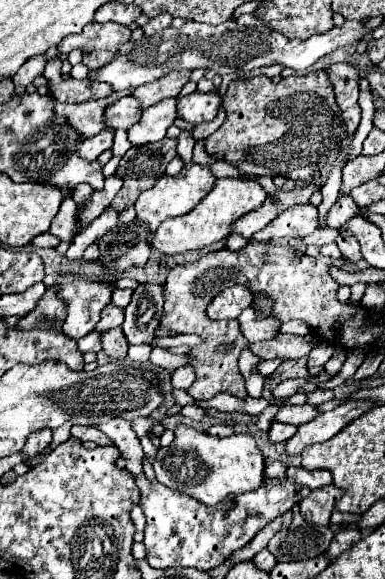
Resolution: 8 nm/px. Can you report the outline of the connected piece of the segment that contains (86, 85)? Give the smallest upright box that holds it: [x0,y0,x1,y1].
[44,60,112,102]

